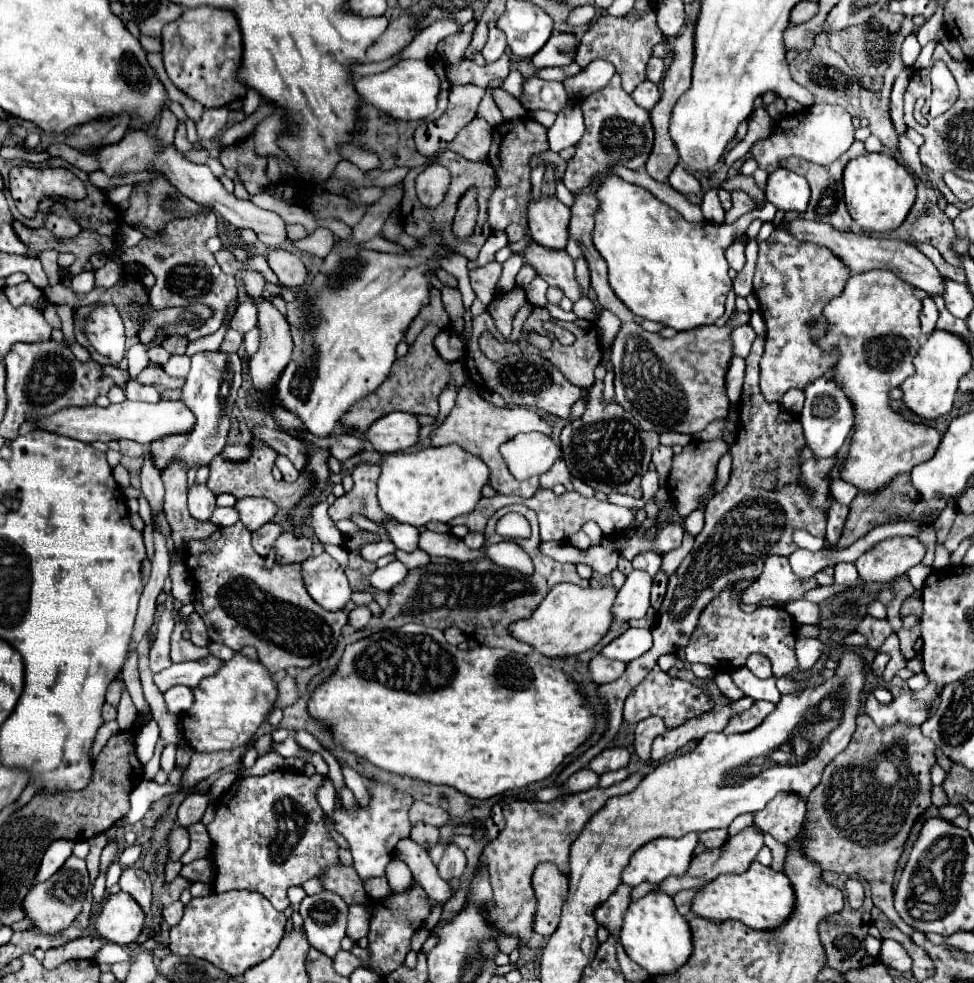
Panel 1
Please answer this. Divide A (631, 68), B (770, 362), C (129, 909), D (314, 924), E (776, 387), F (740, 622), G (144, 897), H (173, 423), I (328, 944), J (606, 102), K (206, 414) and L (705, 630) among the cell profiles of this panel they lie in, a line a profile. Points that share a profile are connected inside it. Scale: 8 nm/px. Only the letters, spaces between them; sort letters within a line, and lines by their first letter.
A
B E
C
D I
F L
G
H
J
K

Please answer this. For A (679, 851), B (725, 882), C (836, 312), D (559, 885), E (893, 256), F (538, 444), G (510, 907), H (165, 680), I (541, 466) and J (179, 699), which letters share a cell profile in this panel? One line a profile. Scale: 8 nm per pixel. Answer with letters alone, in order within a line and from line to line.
A
B
C
D
E
F I
G
H
J

